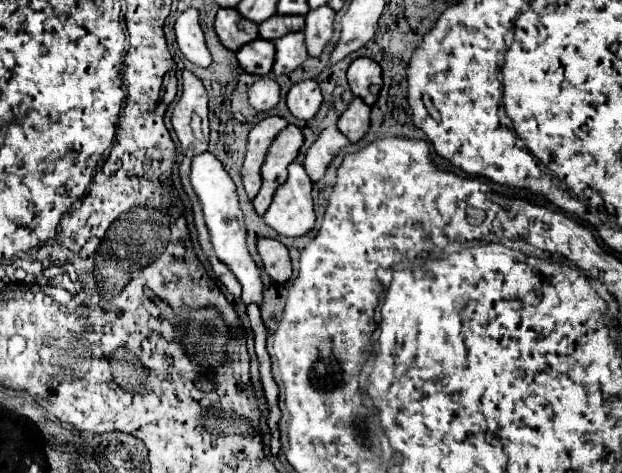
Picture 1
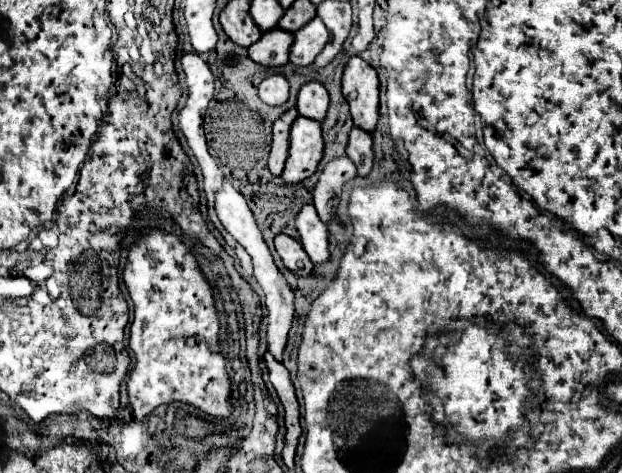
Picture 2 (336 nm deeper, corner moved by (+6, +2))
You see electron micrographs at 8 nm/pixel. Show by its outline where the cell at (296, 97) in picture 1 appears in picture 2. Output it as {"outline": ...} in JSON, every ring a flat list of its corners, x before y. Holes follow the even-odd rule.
{"outline":[[308,82,302,86,298,94,298,112,312,120,326,118,326,110,330,104,328,90,320,82]]}

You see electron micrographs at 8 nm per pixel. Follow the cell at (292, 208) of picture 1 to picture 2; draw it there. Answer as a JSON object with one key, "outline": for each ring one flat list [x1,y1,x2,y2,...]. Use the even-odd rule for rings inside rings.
{"outline":[[312,204,302,206,302,210,296,216,296,228,300,232,300,242,302,242,304,250,308,252,310,260,314,264,326,262,330,258,330,252,328,252,328,228,318,218]]}

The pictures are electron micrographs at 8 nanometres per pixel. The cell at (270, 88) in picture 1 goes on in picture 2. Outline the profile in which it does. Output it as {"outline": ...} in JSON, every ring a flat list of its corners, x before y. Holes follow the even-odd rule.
{"outline":[[280,74,264,78,258,88,260,100,266,102,268,106,282,106,288,100,288,92,290,92,290,84]]}

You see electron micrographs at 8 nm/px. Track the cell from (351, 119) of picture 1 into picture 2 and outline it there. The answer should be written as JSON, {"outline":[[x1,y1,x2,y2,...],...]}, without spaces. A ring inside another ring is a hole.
{"outline":[[352,128,346,154,356,164,358,176,368,176,368,172,372,170,372,160,374,160,372,136,360,128]]}

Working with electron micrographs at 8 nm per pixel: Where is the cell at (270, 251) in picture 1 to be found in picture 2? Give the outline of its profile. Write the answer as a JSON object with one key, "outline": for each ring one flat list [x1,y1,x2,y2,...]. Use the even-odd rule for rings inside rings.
{"outline":[[278,234,274,238,274,246,276,252,282,256,282,262,286,264,286,268,298,276,308,276,314,268,312,260,308,258,306,250,302,250,302,244,294,238,290,238,288,234]]}

